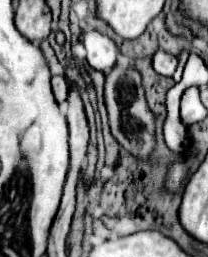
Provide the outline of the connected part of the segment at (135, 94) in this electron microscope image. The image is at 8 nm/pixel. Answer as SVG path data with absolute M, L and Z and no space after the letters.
M119 64L105 76L105 106L109 114L109 126L113 138L121 144L123 154L131 154L137 160L147 160L155 148L155 118L147 106L141 74L135 68L121 68Z

